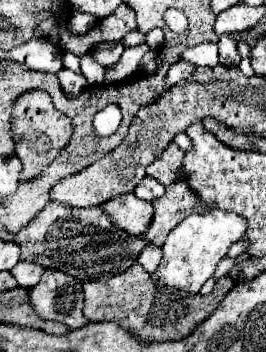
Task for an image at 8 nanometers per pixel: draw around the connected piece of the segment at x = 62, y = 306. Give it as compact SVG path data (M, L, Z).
M47 268L39 284L29 288L29 304L33 304L37 316L45 320L55 320L69 328L81 328L87 324L87 318L81 312L81 282L65 272Z

